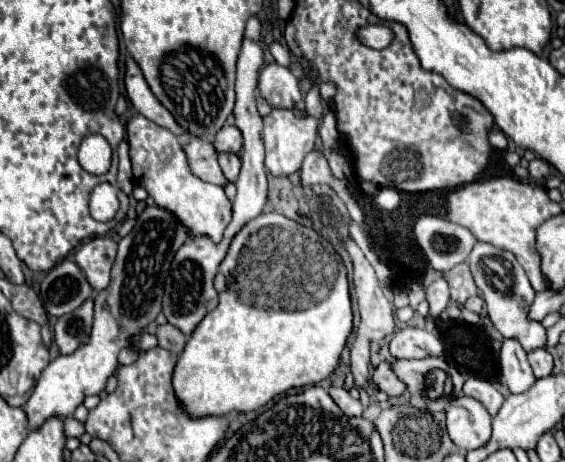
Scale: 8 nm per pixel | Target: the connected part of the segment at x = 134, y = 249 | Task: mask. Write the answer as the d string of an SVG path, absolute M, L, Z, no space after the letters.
M147 207L137 217L137 223L131 229L131 233L119 241L119 251L117 251L117 259L115 259L115 265L113 265L113 271L111 271L109 287L103 289L101 293L97 293L97 297L95 297L95 321L93 321L93 331L91 331L89 343L81 345L71 355L59 355L57 359L53 359L47 365L47 369L41 373L39 385L35 385L27 405L23 407L25 413L27 413L27 421L29 421L29 429L31 431L39 429L51 417L63 417L65 419L65 417L73 415L73 411L77 409L77 405L83 403L87 393L97 395L99 391L105 389L107 377L115 373L115 369L117 369L117 355L127 345L127 339L131 335L135 335L137 331L145 329L147 323L155 321L157 313L161 311L163 279L167 277L169 263L173 261L177 249L185 243L187 235L189 235L189 231L179 223L179 219L175 215L171 215L169 211L165 211L165 209Z

